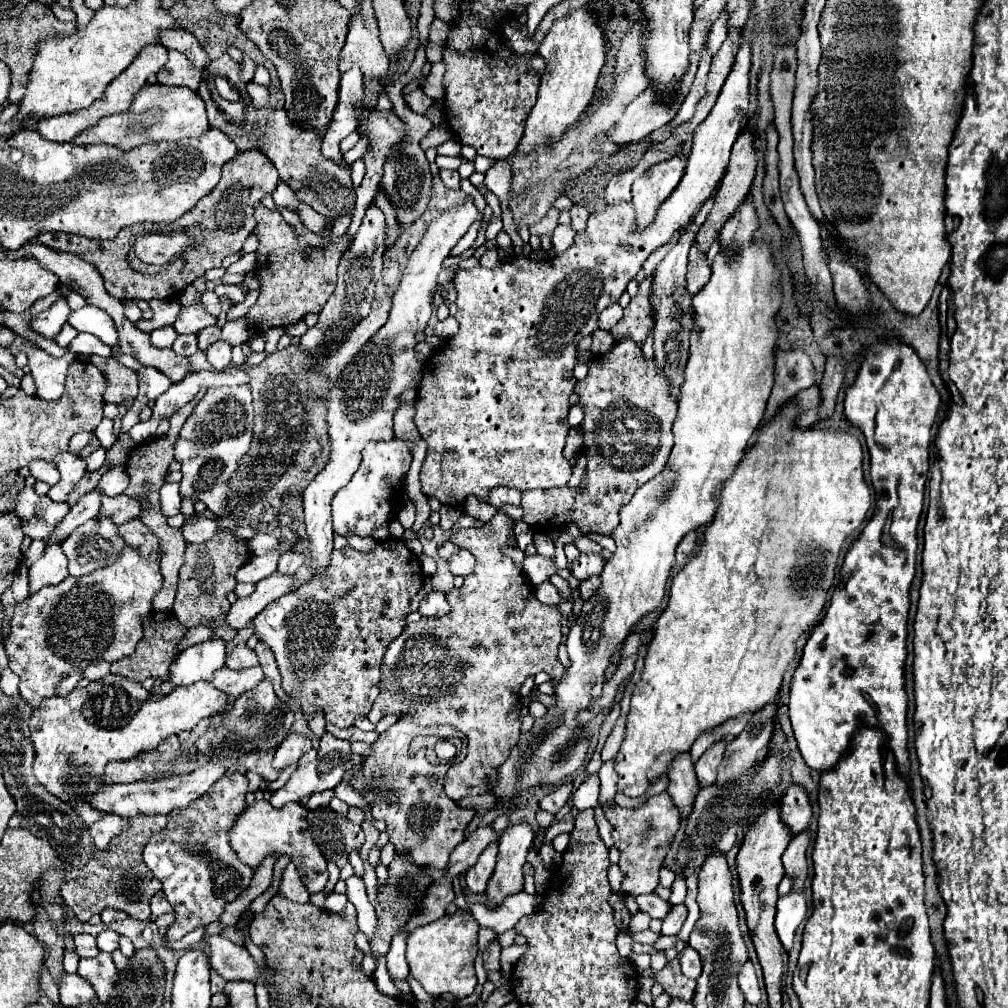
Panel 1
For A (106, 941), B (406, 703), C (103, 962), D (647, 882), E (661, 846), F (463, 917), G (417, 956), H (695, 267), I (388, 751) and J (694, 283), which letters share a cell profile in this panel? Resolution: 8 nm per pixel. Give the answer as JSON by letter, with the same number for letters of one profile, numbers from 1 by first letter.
{"A":1,"B":2,"C":3,"D":4,"E":4,"F":5,"G":5,"H":6,"I":7,"J":6}

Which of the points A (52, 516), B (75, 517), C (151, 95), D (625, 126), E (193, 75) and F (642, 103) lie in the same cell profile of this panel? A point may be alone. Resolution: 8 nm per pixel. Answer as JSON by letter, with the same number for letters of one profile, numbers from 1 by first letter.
{"A":1,"B":2,"C":3,"D":4,"E":5,"F":4}

